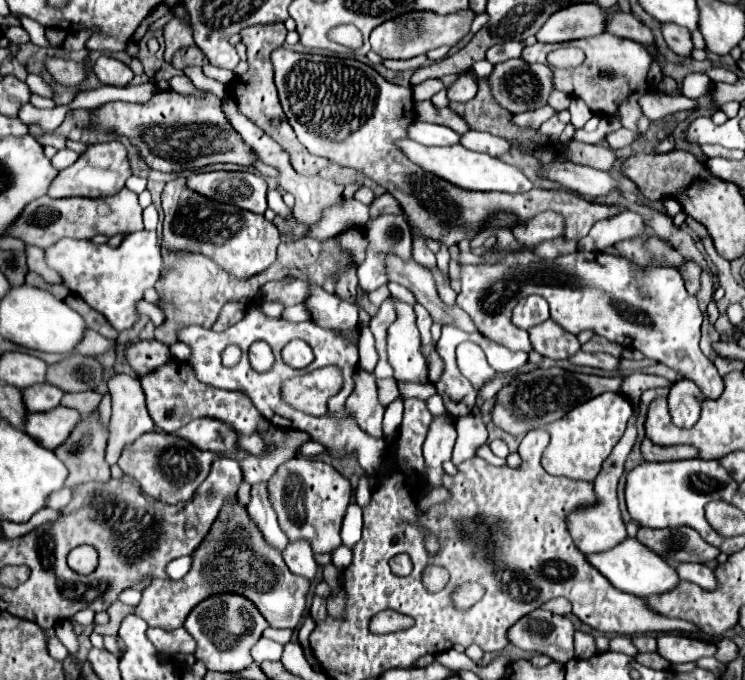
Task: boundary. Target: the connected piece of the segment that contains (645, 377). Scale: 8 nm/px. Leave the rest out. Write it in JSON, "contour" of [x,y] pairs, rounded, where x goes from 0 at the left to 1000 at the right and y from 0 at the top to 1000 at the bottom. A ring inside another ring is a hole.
{"contour":[[[854,547],[854,550],[846,550],[846,553],[838,556],[832,579],[838,579],[848,594],[856,594],[859,579],[867,571],[881,571],[881,568],[902,568],[902,562],[894,559],[894,556],[886,556],[886,553],[872,553],[872,550]]]}

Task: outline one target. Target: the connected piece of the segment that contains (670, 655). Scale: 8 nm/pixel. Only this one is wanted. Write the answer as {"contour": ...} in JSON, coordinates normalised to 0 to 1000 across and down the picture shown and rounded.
{"contour":[[[886,932],[883,935],[883,962],[902,976],[934,974],[945,965],[958,965],[961,950],[948,941],[921,938],[910,932]]]}

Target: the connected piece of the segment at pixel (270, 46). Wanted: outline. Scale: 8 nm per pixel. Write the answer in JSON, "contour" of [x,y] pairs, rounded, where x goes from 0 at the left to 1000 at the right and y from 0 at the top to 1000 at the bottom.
{"contour":[[[370,32],[370,35],[344,35],[344,38],[333,38],[328,44],[322,44],[322,56],[325,62],[330,65],[333,71],[333,106],[325,109],[325,112],[317,112],[309,124],[306,124],[306,138],[319,150],[319,159],[322,165],[336,174],[341,182],[346,182],[360,200],[365,200],[370,209],[376,209],[376,215],[381,221],[387,221],[389,226],[389,238],[395,244],[395,250],[400,256],[427,256],[432,247],[440,244],[440,235],[430,232],[430,229],[421,229],[416,226],[403,209],[400,203],[395,200],[381,165],[379,165],[379,156],[376,156],[376,147],[373,147],[373,138],[370,138],[370,126],[368,126],[368,112],[365,112],[365,91],[362,91],[362,79],[365,74],[376,71],[381,65],[381,56],[384,56],[384,41],[379,32]]]}

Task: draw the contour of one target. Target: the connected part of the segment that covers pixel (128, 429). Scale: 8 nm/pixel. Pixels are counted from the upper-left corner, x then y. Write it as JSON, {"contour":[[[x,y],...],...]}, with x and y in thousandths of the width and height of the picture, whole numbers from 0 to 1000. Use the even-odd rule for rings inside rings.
{"contour":[[[156,550],[145,559],[145,571],[150,582],[150,609],[141,676],[146,684],[153,684],[166,653],[177,650],[183,641],[193,635],[207,632],[207,624],[193,594],[188,559],[172,550]]]}

